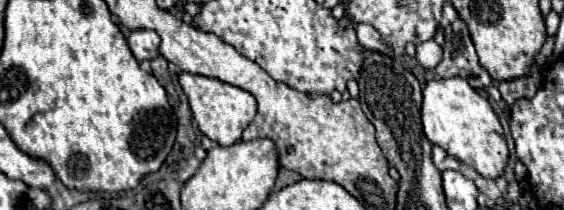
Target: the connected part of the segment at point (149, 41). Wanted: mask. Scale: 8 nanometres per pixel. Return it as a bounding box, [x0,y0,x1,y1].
[128,28,160,60]

